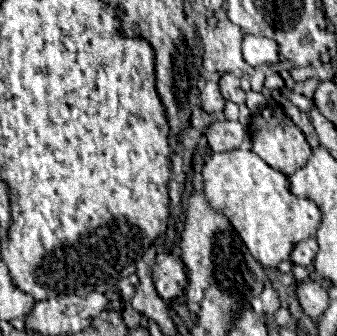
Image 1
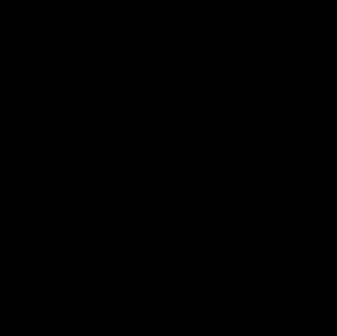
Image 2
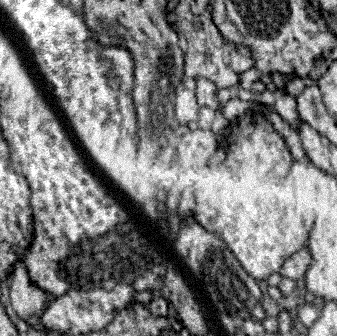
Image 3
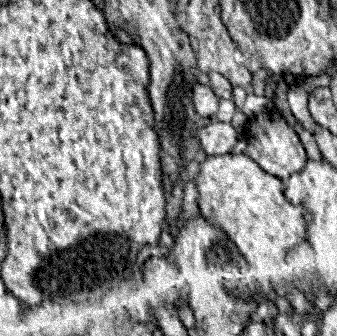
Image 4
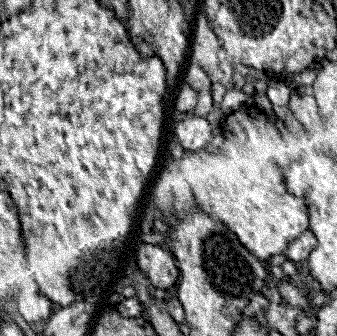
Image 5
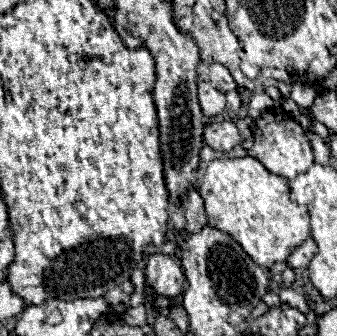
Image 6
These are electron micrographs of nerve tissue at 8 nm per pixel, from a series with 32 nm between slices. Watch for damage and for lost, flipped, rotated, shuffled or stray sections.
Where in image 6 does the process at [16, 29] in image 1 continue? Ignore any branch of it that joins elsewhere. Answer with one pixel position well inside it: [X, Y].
[59, 113]

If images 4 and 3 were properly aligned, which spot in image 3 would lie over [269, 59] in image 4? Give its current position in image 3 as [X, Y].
[258, 60]

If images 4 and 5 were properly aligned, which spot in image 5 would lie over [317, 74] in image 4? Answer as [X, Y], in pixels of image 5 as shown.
[300, 71]

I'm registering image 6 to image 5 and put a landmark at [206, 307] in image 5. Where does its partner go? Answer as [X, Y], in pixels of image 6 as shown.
[211, 315]

